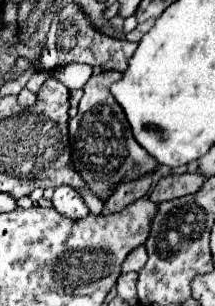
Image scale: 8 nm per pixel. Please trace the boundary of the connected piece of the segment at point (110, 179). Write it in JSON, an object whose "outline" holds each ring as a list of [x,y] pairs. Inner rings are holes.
{"outline":[[[102,71],[100,75],[92,75],[84,85],[84,97],[78,105],[78,115],[70,119],[70,147],[74,167],[80,171],[82,179],[90,185],[90,191],[100,195],[100,199],[108,199],[110,191],[124,179],[136,179],[148,171],[156,171],[156,159],[136,143],[132,129],[124,117],[120,103],[110,95],[110,85],[122,79],[118,71]]]}

